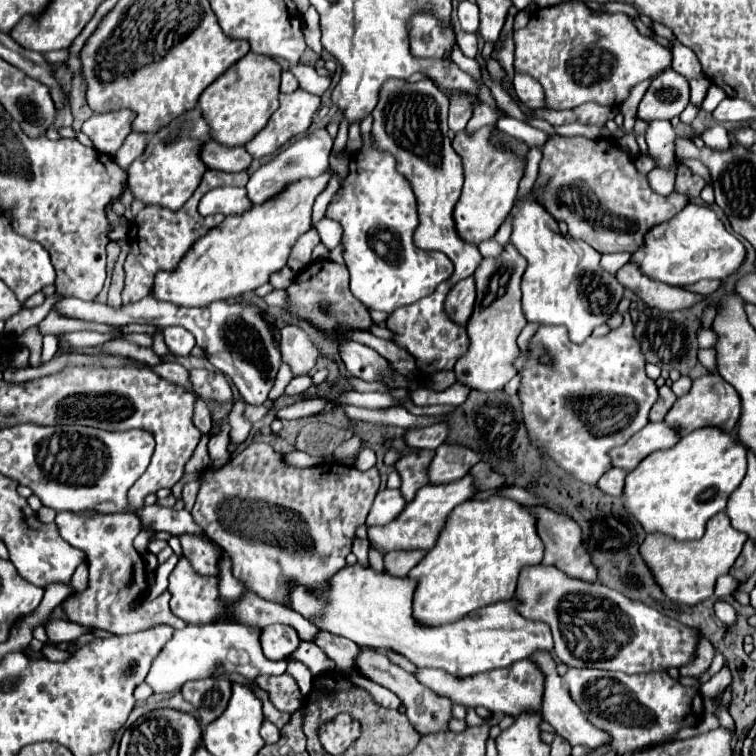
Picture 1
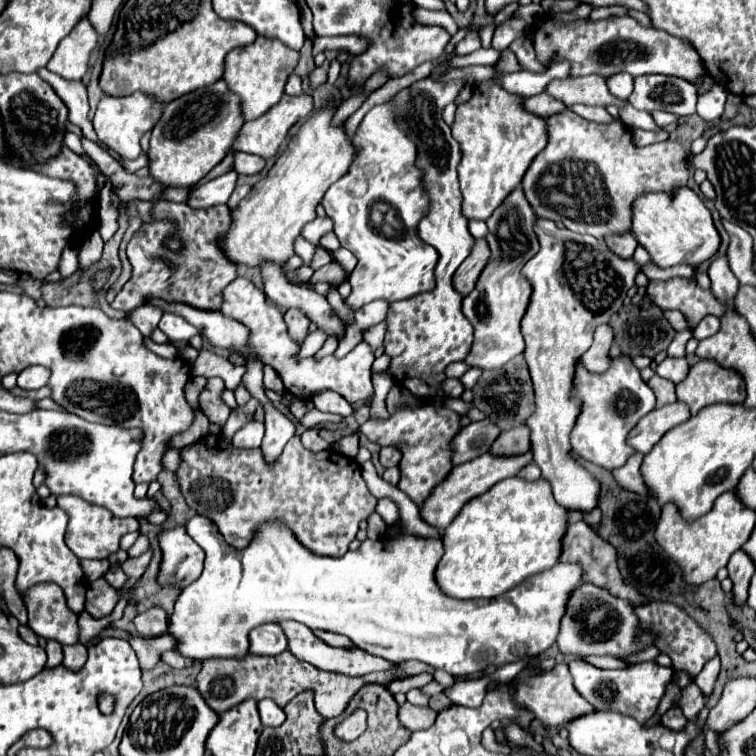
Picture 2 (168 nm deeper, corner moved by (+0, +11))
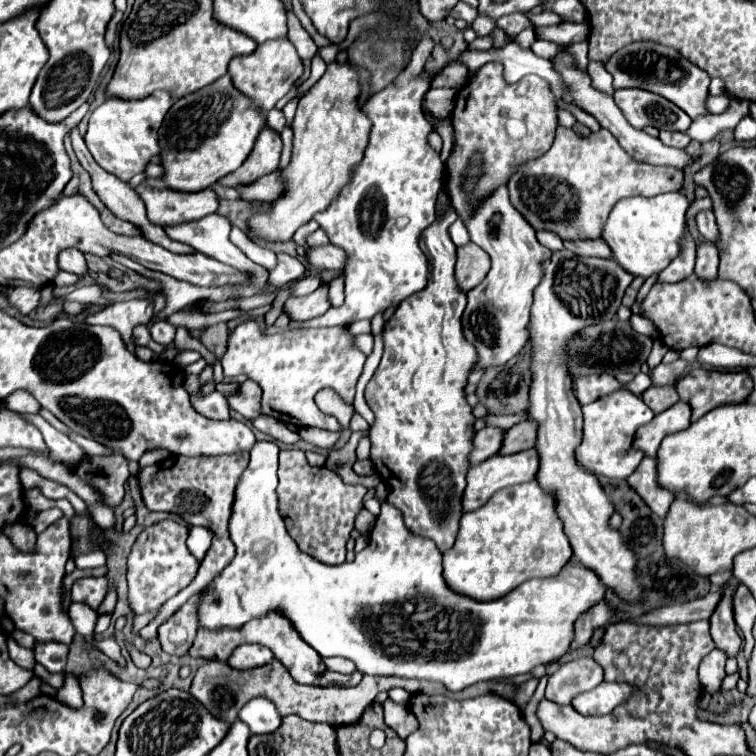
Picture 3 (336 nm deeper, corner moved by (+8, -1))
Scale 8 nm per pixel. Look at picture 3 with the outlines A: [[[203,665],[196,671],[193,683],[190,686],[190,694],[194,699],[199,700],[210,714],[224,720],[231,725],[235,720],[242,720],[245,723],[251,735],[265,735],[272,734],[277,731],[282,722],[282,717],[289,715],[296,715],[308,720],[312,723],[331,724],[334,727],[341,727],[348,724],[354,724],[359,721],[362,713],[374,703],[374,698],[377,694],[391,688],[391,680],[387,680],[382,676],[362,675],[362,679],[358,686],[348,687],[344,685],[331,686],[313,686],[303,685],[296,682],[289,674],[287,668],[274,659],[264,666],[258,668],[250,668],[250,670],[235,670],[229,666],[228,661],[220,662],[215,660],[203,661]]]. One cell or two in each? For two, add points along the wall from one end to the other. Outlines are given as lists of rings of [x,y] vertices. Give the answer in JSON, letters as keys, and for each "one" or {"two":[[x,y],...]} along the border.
{"A":{"two":[[282,716],[270,699],[255,696],[238,712],[238,719]]}}

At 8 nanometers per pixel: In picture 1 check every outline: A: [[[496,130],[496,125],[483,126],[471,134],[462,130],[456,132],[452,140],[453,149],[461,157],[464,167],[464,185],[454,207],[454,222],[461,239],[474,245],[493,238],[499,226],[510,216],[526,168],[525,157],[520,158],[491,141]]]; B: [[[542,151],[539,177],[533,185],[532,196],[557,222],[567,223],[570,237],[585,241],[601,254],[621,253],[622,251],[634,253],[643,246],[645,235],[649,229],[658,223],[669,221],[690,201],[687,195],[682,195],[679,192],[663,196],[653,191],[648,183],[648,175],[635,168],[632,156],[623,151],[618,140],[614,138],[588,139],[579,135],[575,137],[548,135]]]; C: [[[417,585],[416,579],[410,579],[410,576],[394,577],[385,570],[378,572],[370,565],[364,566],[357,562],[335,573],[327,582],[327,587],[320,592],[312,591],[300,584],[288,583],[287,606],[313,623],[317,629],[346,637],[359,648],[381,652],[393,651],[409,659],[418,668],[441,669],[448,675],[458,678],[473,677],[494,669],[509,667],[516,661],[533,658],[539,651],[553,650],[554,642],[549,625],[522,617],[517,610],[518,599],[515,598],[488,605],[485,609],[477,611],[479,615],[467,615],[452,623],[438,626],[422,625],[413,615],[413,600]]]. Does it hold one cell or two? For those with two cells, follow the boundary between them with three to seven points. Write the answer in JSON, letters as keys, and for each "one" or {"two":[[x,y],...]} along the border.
{"A":"one","B":"one","C":"one"}

